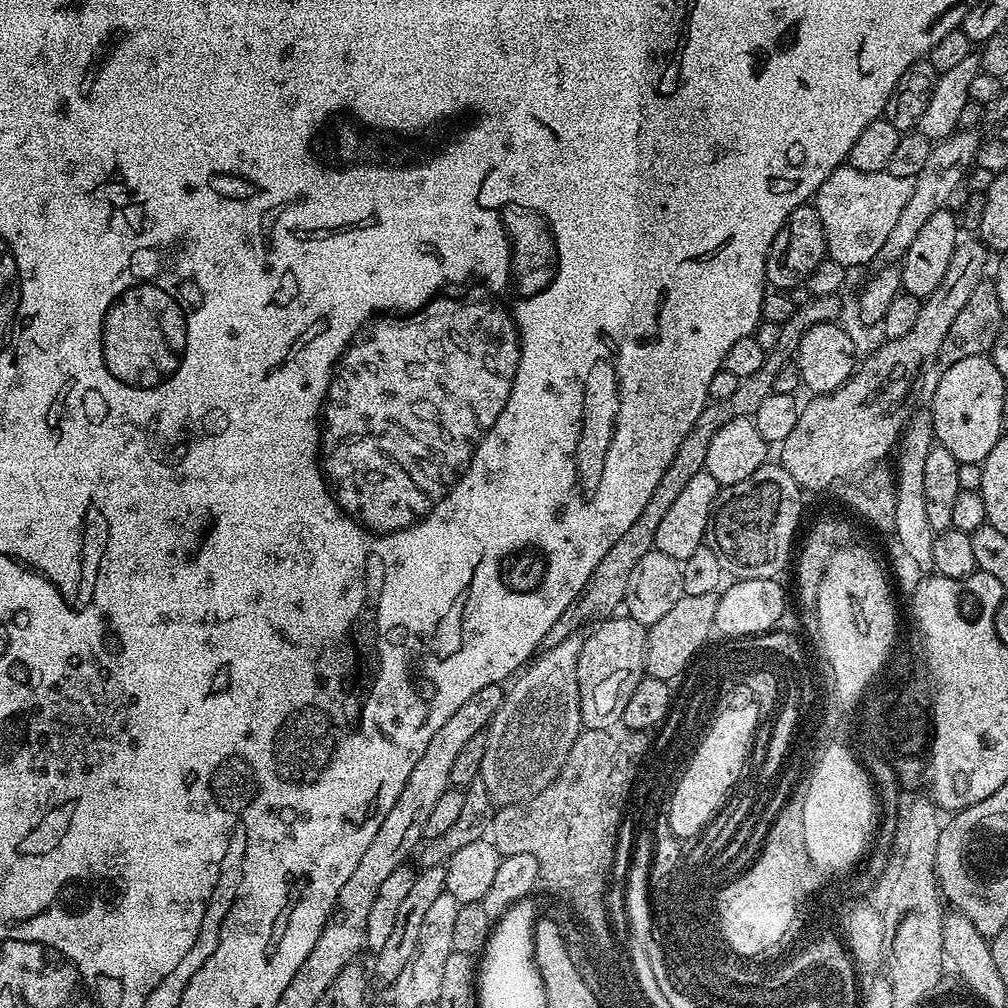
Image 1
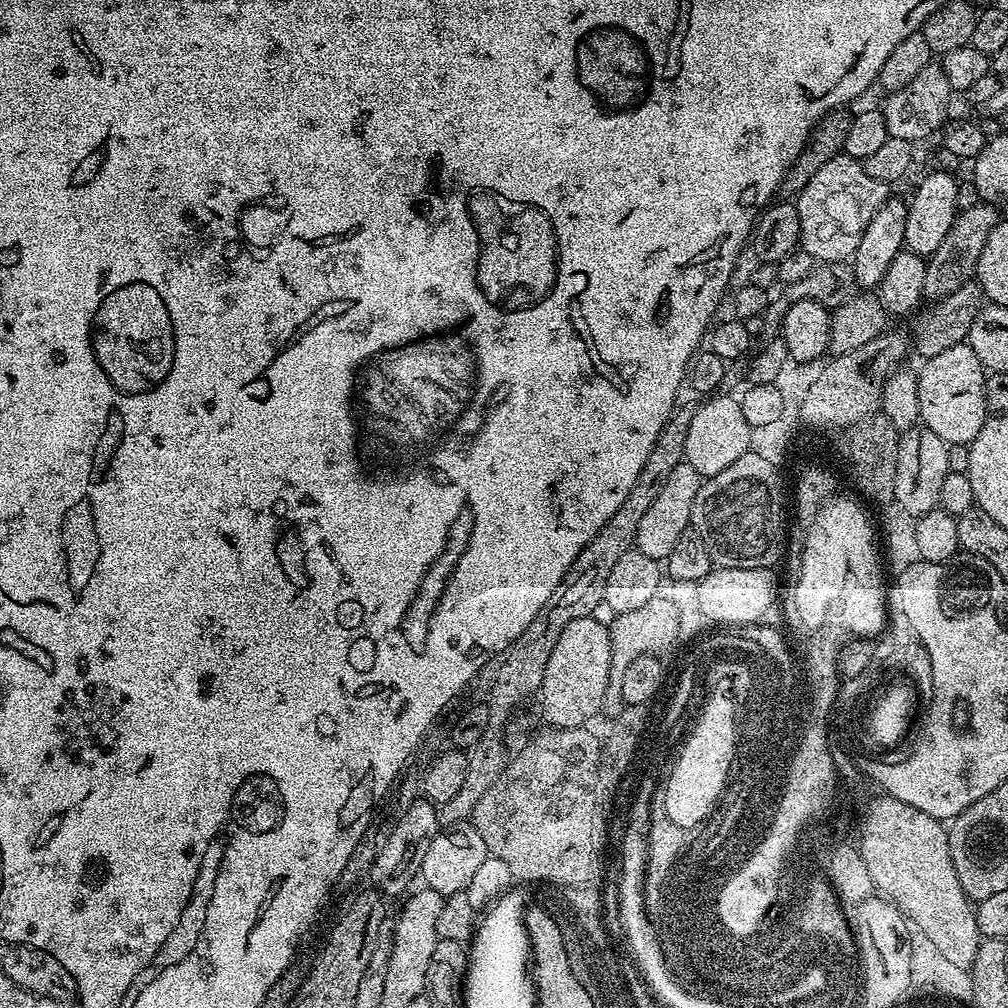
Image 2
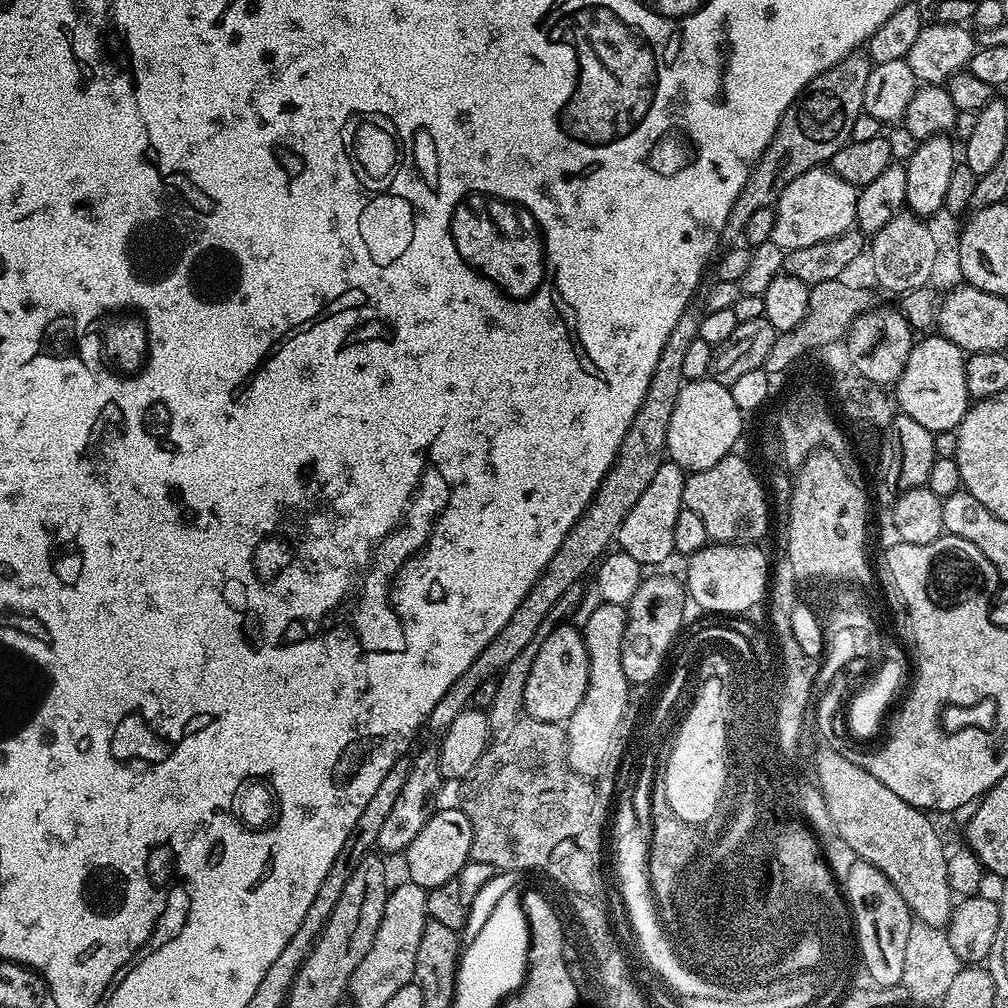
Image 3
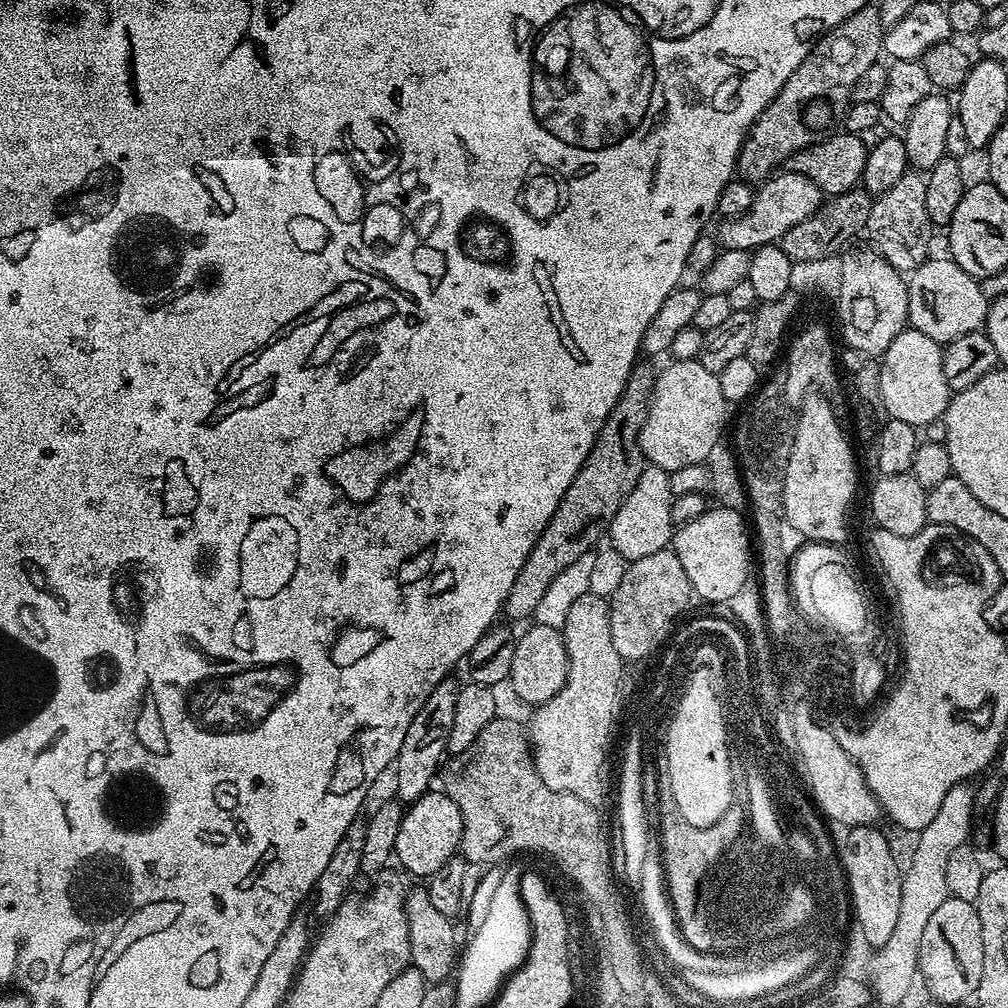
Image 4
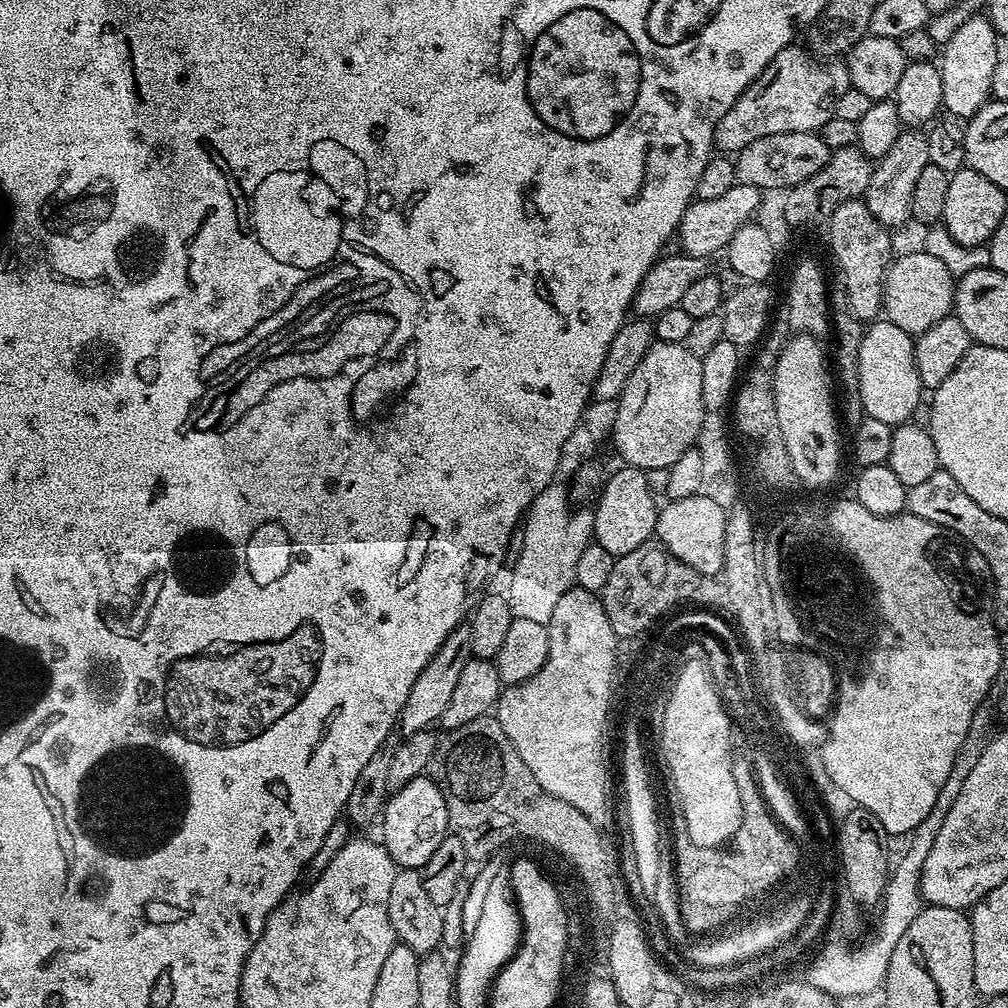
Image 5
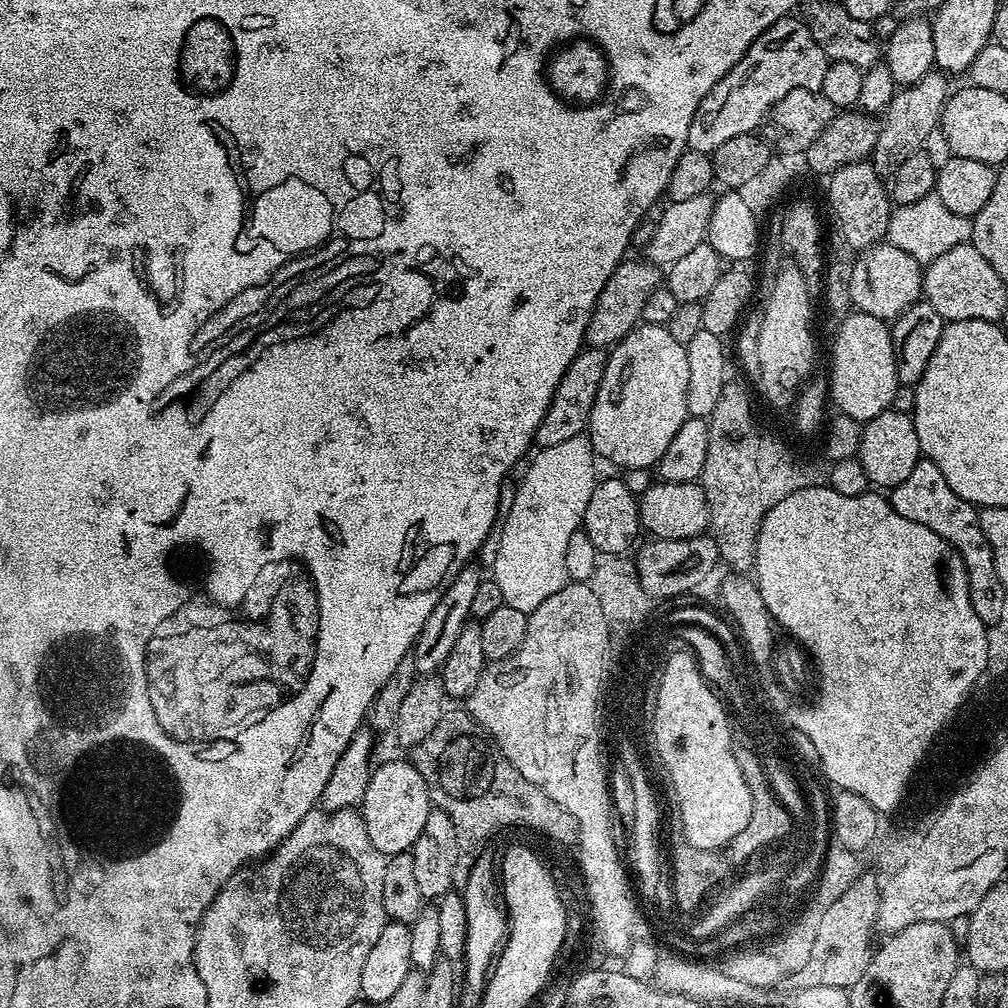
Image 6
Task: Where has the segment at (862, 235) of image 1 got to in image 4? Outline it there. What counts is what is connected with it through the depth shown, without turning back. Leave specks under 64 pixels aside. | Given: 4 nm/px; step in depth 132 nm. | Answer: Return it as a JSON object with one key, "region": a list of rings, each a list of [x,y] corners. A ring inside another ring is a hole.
{"region":[[[780,170],[759,185],[752,197],[750,210],[746,214],[723,221],[720,228],[721,245],[751,253],[753,250],[776,244],[794,226],[806,222],[822,205],[820,188],[806,176],[791,170]],[[785,171],[785,172],[784,172]]]}

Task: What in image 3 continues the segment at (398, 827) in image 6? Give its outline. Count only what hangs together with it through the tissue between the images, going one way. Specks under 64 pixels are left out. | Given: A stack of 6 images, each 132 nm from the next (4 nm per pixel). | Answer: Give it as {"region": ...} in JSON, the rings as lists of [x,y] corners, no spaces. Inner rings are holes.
{"region":[[[463,807],[442,808],[433,811],[430,822],[422,826],[422,831],[414,838],[414,842],[410,842],[410,846],[402,856],[408,863],[407,879],[426,890],[457,879],[472,855],[472,827]]]}

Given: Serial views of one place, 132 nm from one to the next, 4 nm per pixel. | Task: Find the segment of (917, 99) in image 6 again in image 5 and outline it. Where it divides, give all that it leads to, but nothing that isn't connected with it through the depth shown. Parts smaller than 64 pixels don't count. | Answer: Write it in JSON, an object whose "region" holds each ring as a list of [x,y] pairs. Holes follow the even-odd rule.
{"region":[[[920,130],[901,131],[900,137],[886,150],[886,154],[875,161],[869,188],[862,197],[865,206],[874,218],[889,230],[896,230],[899,224],[909,223],[912,214],[914,185],[930,158],[928,137]]]}

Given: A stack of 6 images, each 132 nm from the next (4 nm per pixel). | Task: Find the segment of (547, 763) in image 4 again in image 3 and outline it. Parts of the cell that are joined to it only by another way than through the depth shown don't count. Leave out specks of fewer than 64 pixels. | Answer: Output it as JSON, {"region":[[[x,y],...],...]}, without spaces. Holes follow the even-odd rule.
{"region":[[[603,602],[590,614],[590,618],[582,625],[590,678],[586,686],[586,694],[574,710],[574,714],[566,721],[568,734],[568,764],[579,776],[594,778],[594,758],[600,758],[602,738],[606,736],[606,712],[614,712],[614,700],[620,700],[620,682],[627,680],[622,670],[622,638],[626,634],[628,610],[622,604],[605,604]]]}

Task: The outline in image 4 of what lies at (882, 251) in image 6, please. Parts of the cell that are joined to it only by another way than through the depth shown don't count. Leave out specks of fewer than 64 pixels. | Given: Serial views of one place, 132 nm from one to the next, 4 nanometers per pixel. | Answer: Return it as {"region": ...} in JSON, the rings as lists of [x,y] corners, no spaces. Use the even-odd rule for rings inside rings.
{"region":[[[929,258],[907,277],[908,322],[911,327],[922,330],[926,338],[934,338],[941,346],[949,344],[962,334],[979,332],[988,316],[990,296],[983,292],[981,281],[966,274],[951,258]]]}

